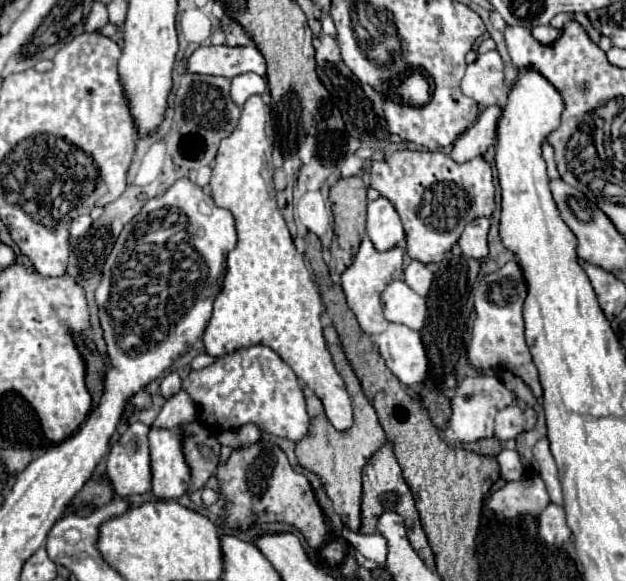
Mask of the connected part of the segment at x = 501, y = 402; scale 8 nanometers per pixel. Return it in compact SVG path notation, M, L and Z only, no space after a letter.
M465 376L463 380L459 380L455 396L449 400L451 406L451 416L447 420L447 428L443 434L443 440L449 446L463 446L463 444L471 444L477 442L481 438L491 438L493 436L493 418L501 408L507 408L515 404L515 394L511 390L507 390L501 380L497 380L495 376Z

